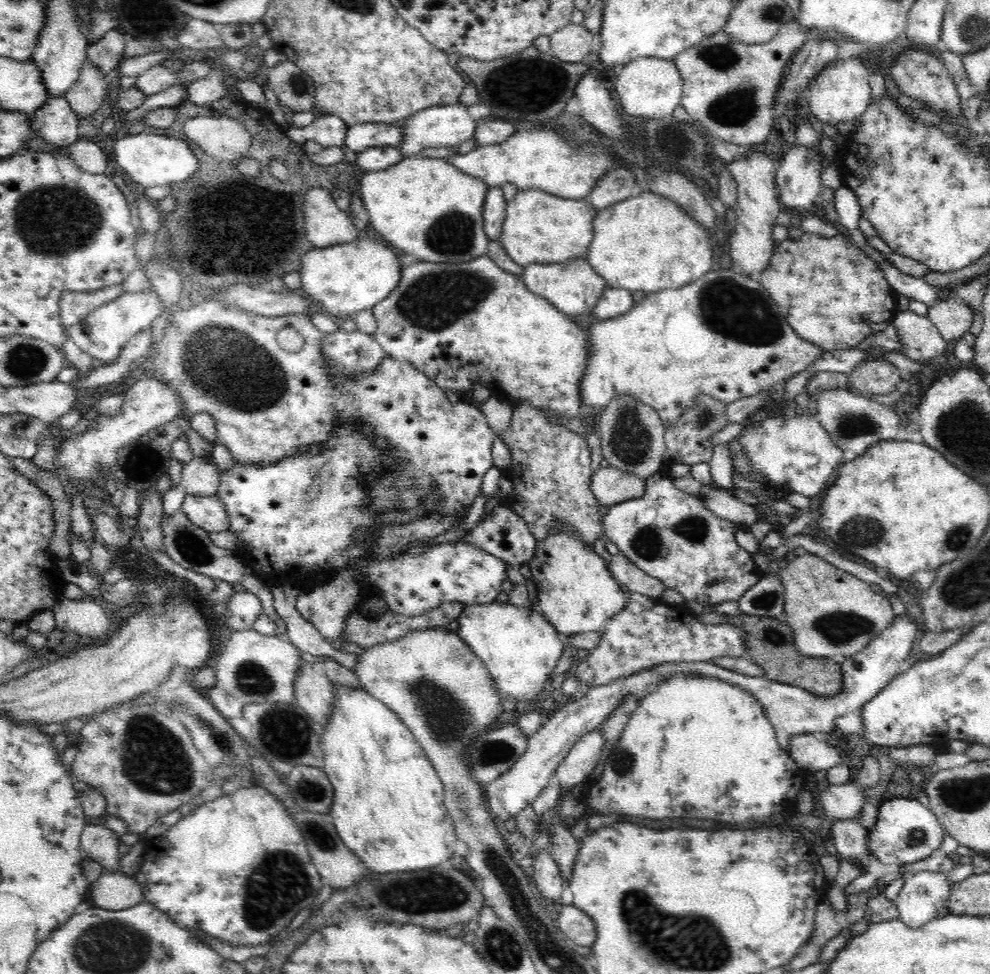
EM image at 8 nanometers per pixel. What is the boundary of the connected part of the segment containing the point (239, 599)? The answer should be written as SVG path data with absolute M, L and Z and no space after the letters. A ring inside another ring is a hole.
M235 592L227 602L226 626L233 632L252 630L262 614L261 601L250 592Z

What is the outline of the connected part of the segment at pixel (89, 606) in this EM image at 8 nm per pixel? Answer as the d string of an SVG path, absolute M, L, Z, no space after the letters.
M62 596L50 610L54 613L55 626L63 631L92 636L98 642L108 642L114 632L104 608L89 596L78 602Z

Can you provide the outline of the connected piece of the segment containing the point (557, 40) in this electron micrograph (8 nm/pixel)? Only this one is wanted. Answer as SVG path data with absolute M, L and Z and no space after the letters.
M570 22L550 35L550 53L564 62L582 62L591 52L592 36L584 24Z

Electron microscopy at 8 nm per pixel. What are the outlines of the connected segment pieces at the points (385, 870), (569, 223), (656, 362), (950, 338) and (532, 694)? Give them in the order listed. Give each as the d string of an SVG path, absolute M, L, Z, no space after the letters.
M334 684L336 691L336 704L332 706L332 716L328 724L324 726L324 734L320 738L320 748L324 753L324 772L332 783L334 788L334 799L330 815L334 819L334 826L337 834L340 835L342 842L347 848L356 855L362 864L371 872L378 874L390 874L390 872L416 872L416 870L428 870L434 866L442 865L449 861L456 853L456 828L453 821L448 817L448 811L445 808L444 785L442 779L437 775L436 769L425 754L423 748L420 748L419 742L412 736L412 731L402 722L398 715L386 706L382 701L370 696L366 690L361 688L348 688Z
M536 188L520 190L513 200L507 202L499 241L508 256L523 267L568 262L587 254L593 239L593 220L597 212L585 198L570 200Z
M735 267L711 270L680 288L646 293L642 301L625 314L594 322L596 324L588 329L590 358L580 382L581 401L600 411L614 398L629 395L655 408L663 425L671 428L699 395L710 395L732 404L779 386L812 366L824 353L820 347L796 335L779 311L778 303L760 281Z
M955 297L938 300L928 309L927 318L947 342L956 342L970 331L974 311L968 303Z
M490 602L486 604L465 605L457 618L459 629L457 635L465 640L474 654L484 661L495 688L501 698L515 698L520 702L538 701L538 694L544 690L548 680L556 680L554 668L560 660L566 646L561 634L546 620L537 608L524 608L508 602Z

